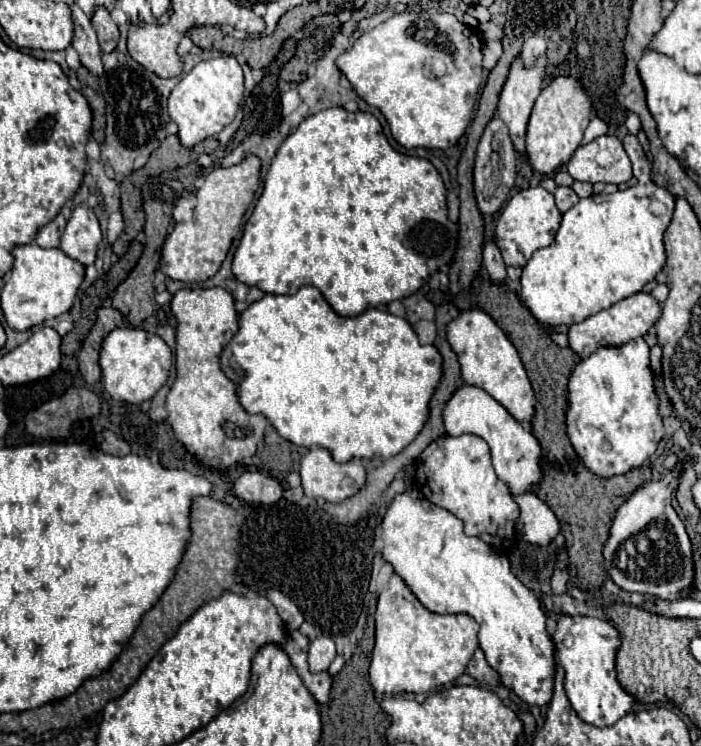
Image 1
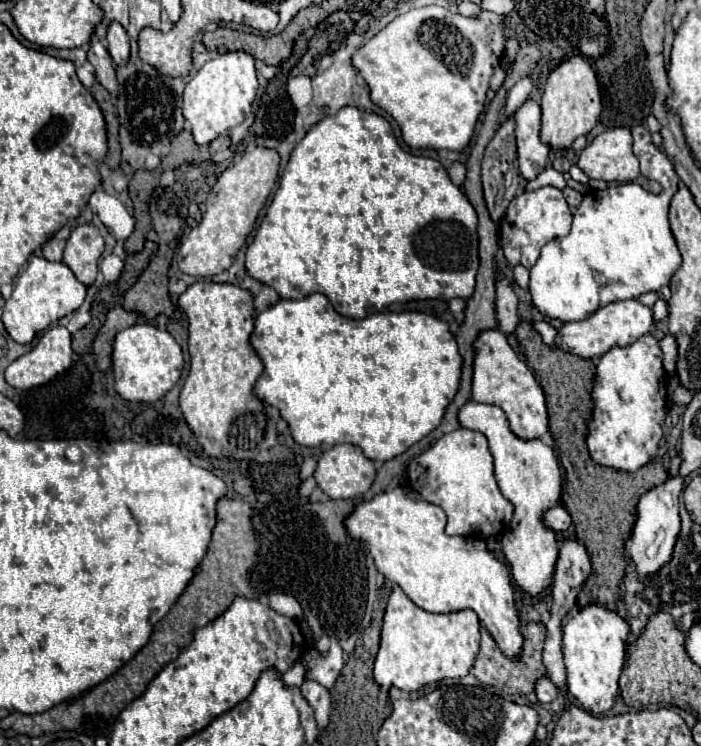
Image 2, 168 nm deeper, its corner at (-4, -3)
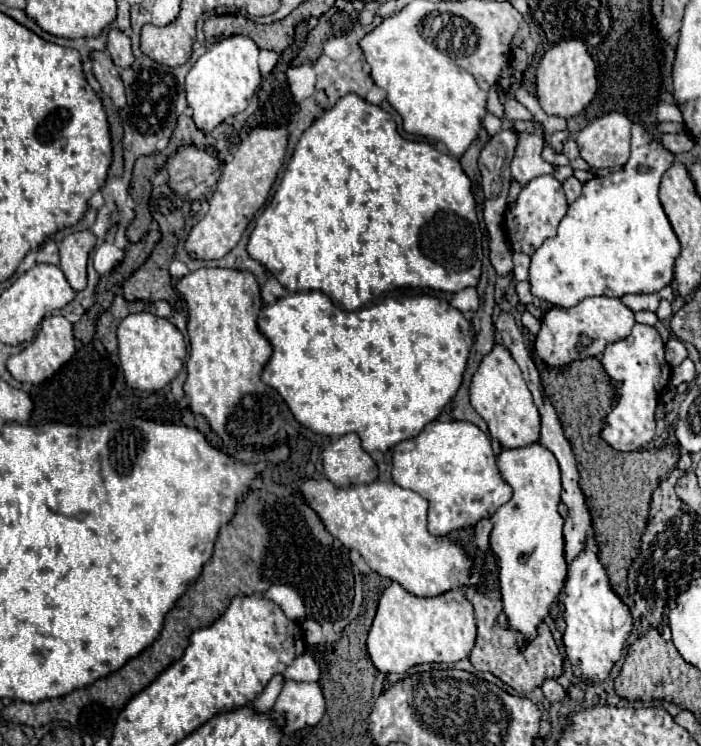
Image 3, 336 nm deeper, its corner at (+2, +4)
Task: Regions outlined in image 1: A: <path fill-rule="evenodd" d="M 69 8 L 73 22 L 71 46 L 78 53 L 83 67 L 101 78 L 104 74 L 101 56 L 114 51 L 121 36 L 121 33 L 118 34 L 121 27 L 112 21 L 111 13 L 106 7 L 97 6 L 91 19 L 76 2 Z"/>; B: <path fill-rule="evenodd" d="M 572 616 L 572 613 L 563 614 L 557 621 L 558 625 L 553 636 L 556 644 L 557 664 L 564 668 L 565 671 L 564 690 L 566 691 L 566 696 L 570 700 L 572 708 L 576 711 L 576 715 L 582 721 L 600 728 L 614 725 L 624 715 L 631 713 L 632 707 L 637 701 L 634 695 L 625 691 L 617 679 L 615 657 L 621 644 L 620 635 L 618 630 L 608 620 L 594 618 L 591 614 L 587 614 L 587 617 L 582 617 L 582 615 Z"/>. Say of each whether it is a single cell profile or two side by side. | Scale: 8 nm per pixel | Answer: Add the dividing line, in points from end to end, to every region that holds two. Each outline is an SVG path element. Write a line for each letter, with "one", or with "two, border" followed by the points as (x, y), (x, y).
A: two, border (91, 19), (91, 26), (99, 47), (103, 52)
B: one

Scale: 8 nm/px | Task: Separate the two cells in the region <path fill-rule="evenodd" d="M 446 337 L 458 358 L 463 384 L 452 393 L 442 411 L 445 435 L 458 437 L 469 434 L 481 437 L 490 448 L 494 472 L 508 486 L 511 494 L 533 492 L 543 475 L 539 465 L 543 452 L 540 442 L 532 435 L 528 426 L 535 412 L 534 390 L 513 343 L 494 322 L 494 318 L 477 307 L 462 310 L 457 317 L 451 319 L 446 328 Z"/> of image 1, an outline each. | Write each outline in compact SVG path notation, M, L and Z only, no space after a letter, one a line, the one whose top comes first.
M473 307L448 322L446 337L458 358L463 383L482 387L518 422L528 424L535 412L534 390L510 339L488 312Z
M463 383L458 387L442 411L445 435L458 437L475 435L486 441L490 448L494 472L508 486L511 494L533 492L542 477L539 460L543 452L540 442L532 435L528 424L518 422L503 405L486 393L482 387Z

